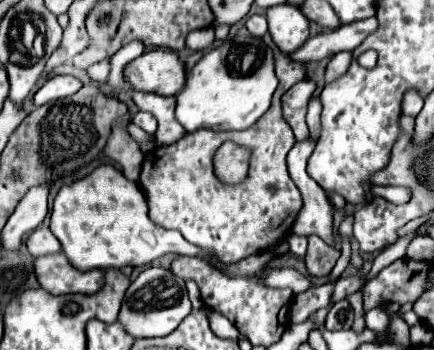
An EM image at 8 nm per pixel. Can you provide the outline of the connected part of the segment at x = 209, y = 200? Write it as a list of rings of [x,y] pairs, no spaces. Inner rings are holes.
[[[269,36],[263,40],[275,52],[275,76],[279,80],[279,88],[275,90],[271,108],[263,114],[263,120],[259,120],[255,128],[247,128],[247,132],[211,132],[203,128],[171,146],[159,146],[147,154],[139,178],[147,194],[149,218],[163,228],[179,230],[191,244],[213,250],[225,264],[239,262],[251,254],[261,254],[283,242],[293,232],[293,222],[301,210],[301,192],[289,178],[285,162],[287,152],[295,146],[295,134],[281,116],[281,96],[305,78],[305,66],[279,52]],[[227,140],[253,150],[249,176],[235,186],[223,184],[213,174],[213,156]]]

